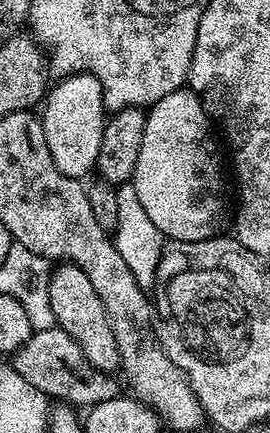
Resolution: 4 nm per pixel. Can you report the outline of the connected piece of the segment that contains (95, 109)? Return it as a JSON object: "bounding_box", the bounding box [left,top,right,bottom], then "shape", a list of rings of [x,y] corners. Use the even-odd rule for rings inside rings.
{"bounding_box":[40,73,106,180],"shape":[[[74,73],[70,74],[67,77],[61,78],[58,82],[56,82],[51,86],[51,89],[47,92],[47,96],[45,98],[43,107],[44,111],[43,113],[40,113],[40,120],[42,123],[42,126],[44,127],[44,139],[46,139],[48,151],[52,154],[52,161],[55,163],[57,170],[60,171],[61,174],[64,174],[66,177],[70,178],[76,178],[78,180],[81,180],[82,178],[85,178],[84,175],[88,174],[89,172],[92,173],[95,165],[96,159],[99,157],[99,149],[100,149],[100,139],[103,138],[103,127],[106,122],[106,108],[103,103],[103,91],[100,87],[100,83],[94,76],[92,76],[90,73]]]}

